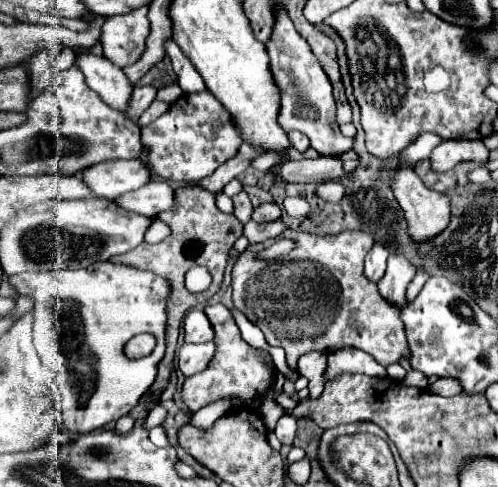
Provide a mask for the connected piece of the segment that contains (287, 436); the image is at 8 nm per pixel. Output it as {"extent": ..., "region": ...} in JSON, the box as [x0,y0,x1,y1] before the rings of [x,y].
{"extent":[275,412,297,444],"region":[[[291,412],[283,414],[275,426],[275,434],[283,444],[293,444],[295,430],[297,430],[297,418]]]}

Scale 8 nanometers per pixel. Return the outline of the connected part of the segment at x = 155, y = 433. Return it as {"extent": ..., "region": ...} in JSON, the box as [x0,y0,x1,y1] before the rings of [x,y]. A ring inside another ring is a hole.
{"extent":[149,426,169,447],"region":[[[161,426],[150,430],[149,439],[158,447],[165,447],[169,444],[167,434]]]}

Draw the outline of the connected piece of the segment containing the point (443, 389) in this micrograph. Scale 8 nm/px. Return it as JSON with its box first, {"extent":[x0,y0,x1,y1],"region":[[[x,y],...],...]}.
{"extent":[429,378,463,396],"region":[[[439,378],[437,382],[433,382],[429,386],[429,390],[435,394],[441,394],[441,396],[455,396],[455,394],[463,392],[463,386],[459,386],[459,384],[461,382],[455,378]]]}

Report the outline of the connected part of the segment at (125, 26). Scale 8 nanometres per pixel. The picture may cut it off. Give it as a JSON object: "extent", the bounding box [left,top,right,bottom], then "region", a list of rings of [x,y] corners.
{"extent":[101,10,147,68],"region":[[[135,10],[131,14],[107,18],[101,38],[105,58],[119,68],[131,66],[141,58],[147,34],[147,10]]]}

